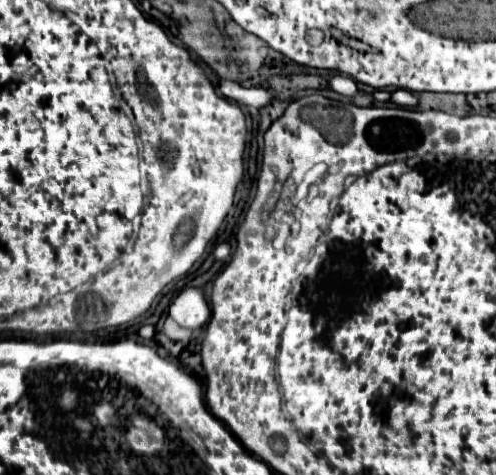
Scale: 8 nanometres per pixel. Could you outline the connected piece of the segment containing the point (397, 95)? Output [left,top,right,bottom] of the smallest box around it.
[393,91,419,107]

